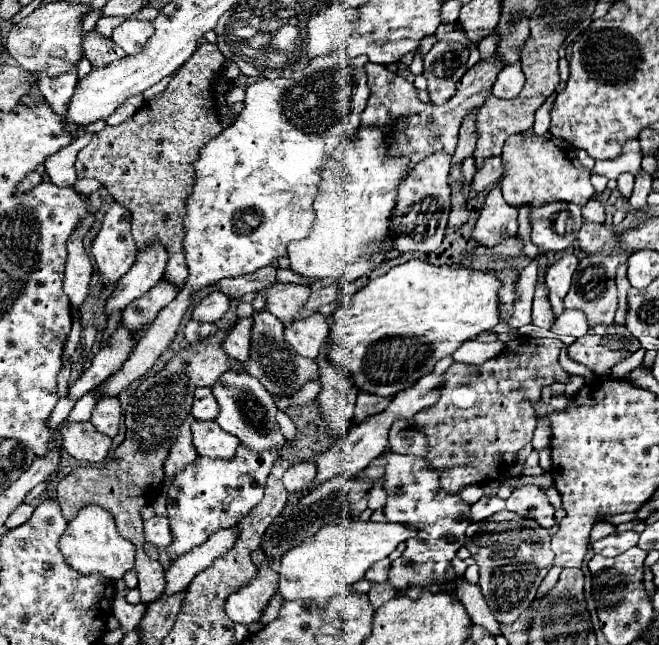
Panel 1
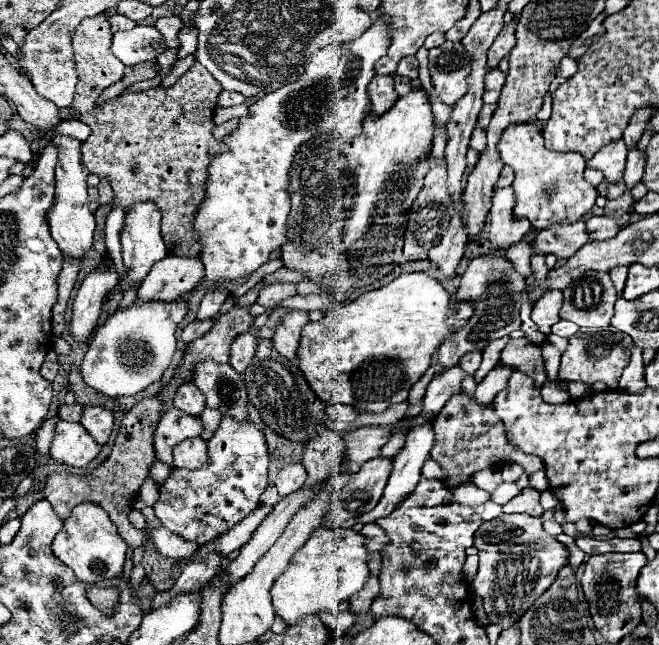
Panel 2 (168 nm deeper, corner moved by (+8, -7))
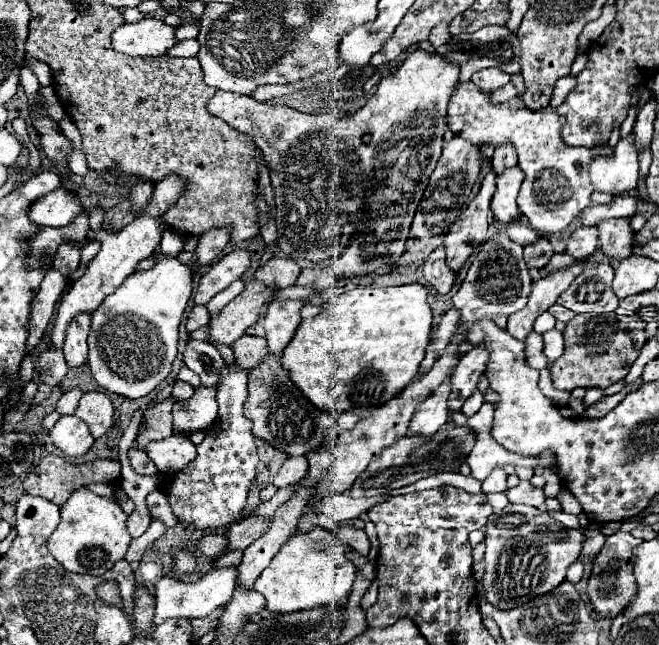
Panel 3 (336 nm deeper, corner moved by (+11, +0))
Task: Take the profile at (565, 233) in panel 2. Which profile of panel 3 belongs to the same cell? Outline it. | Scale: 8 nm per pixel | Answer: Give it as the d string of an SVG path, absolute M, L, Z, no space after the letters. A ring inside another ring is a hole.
M579 226L567 240L567 254L573 258L585 258L597 250L597 228Z

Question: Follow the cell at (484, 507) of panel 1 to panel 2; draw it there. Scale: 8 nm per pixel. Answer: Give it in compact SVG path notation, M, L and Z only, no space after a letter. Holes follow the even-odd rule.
M486 501L484 505L478 505L476 513L478 513L484 521L488 521L488 519L496 519L496 517L502 513L502 507L496 505L494 501Z

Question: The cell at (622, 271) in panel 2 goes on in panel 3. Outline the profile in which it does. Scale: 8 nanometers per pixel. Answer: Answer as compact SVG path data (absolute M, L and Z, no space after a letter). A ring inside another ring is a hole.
M611 218L601 220L597 224L599 230L599 248L605 256L621 262L627 256L631 256L631 244L633 244L633 230L627 222L627 218Z

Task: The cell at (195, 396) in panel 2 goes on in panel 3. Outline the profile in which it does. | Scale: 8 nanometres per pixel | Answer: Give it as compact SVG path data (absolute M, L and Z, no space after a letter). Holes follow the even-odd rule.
M181 380L175 382L173 392L171 392L173 400L189 400L193 394L195 394L195 388L191 384L187 384L187 382L181 382Z

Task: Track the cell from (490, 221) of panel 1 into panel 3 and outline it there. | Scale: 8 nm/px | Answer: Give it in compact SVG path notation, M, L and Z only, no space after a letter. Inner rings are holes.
M509 168L509 172L497 176L497 190L491 200L491 210L503 226L517 222L521 218L517 206L517 194L521 182L523 182L523 172L519 168Z

